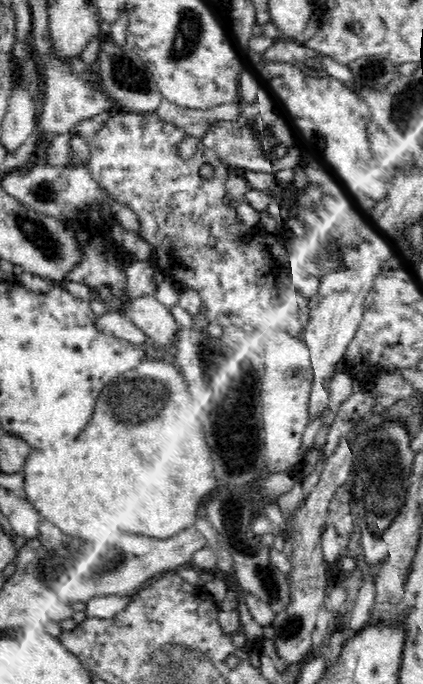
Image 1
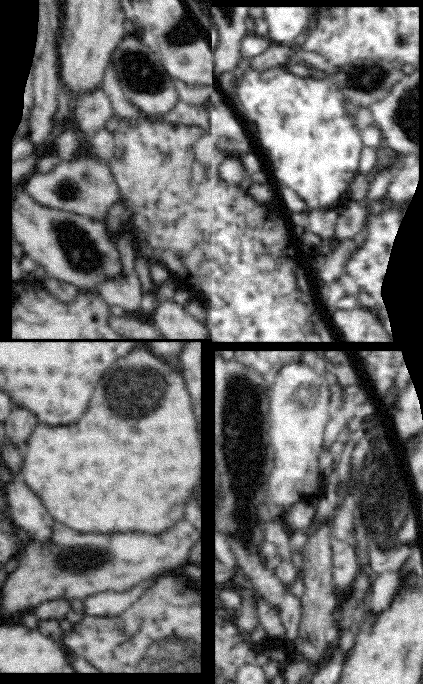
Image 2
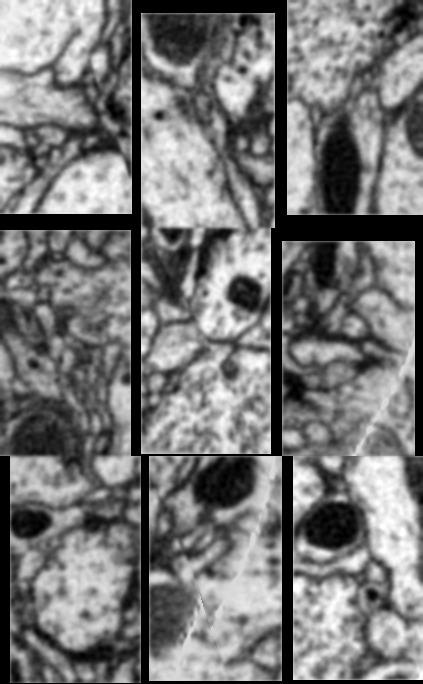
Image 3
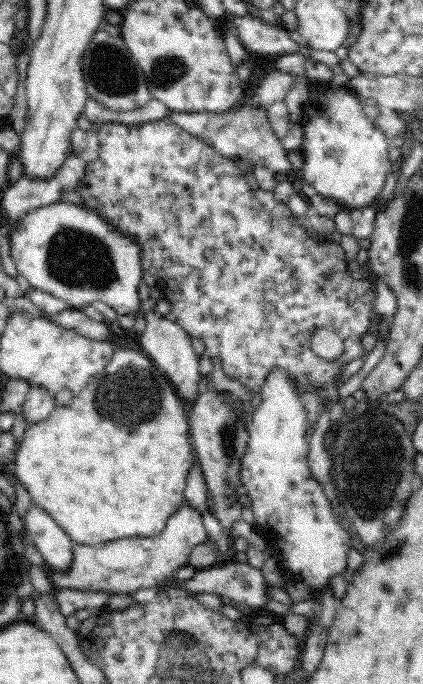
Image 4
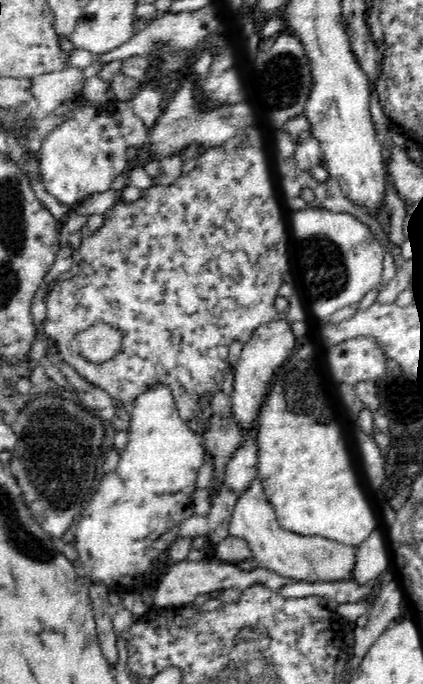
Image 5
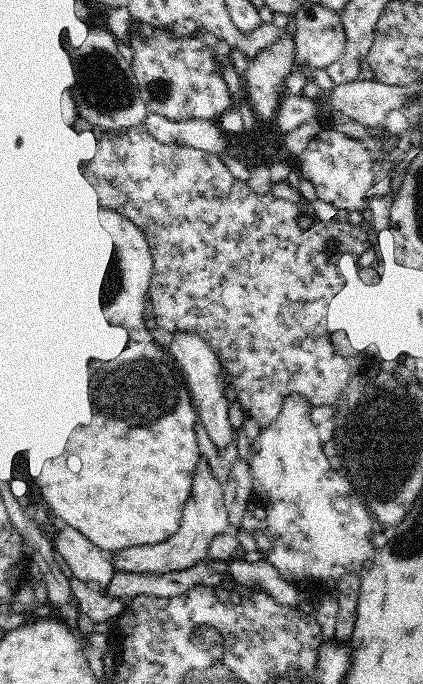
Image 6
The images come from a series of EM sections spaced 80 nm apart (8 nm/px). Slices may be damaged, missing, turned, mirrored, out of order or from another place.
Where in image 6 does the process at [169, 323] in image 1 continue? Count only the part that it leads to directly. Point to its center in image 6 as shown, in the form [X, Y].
[204, 374]

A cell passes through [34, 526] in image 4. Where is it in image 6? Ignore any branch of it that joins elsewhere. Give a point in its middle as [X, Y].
[90, 565]

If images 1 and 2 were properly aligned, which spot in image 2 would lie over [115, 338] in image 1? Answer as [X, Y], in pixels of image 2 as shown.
[135, 334]

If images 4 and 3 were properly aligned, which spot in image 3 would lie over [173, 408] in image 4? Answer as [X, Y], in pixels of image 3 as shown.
[394, 143]

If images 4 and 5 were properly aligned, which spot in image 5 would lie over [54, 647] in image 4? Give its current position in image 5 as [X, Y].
[381, 643]

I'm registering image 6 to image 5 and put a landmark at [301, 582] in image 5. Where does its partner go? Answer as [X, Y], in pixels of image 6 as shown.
[151, 581]

